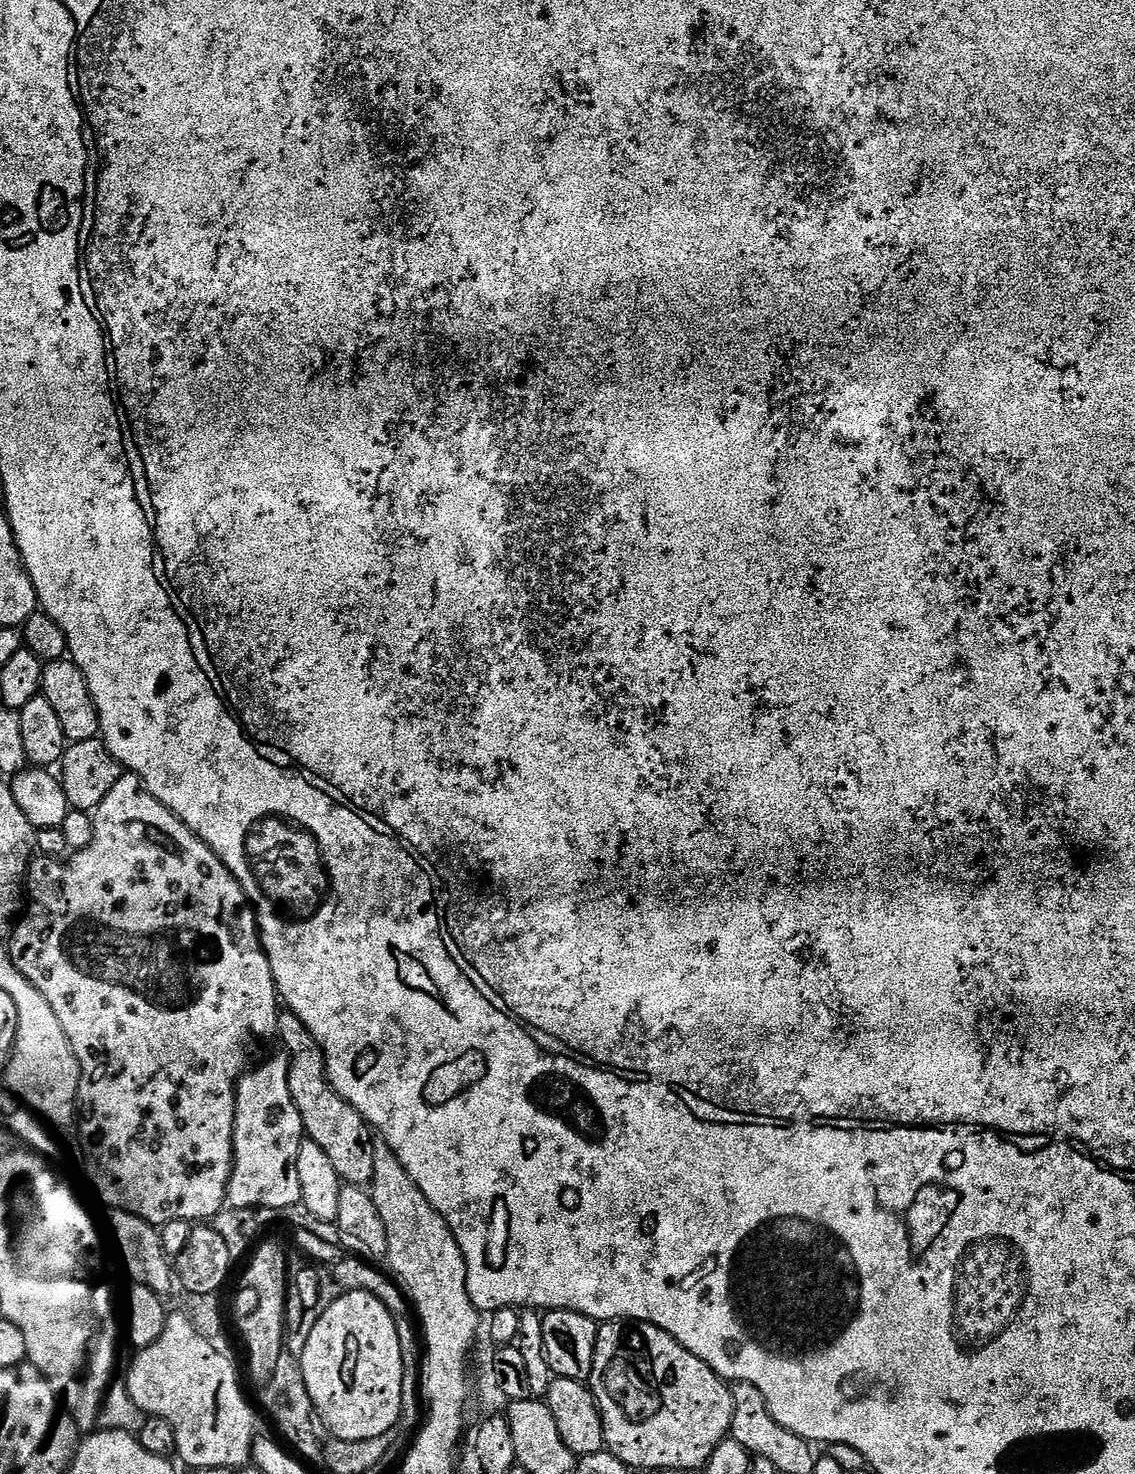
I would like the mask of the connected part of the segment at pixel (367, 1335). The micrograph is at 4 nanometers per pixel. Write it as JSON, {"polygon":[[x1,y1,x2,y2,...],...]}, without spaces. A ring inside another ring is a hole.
{"polygon":[[349,1292,339,1295,332,1306,324,1308,315,1321,312,1336,303,1345,302,1369,305,1383,312,1395,329,1433,337,1439,358,1443,378,1438,393,1431,404,1414,404,1355,399,1326,393,1309,388,1308,374,1292]]}

